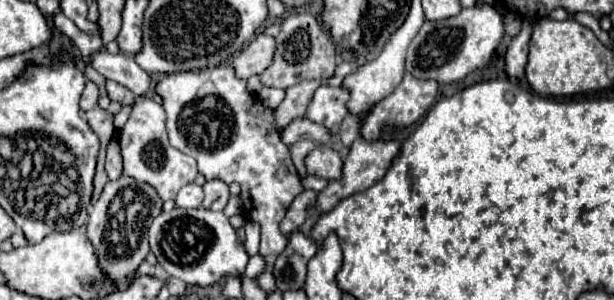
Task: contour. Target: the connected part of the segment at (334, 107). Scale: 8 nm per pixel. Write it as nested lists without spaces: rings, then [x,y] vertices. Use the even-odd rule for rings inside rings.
[[[322,86],[314,92],[306,108],[306,118],[326,126],[328,130],[334,130],[340,126],[340,122],[348,114],[346,102],[348,102],[348,92],[344,88]]]

